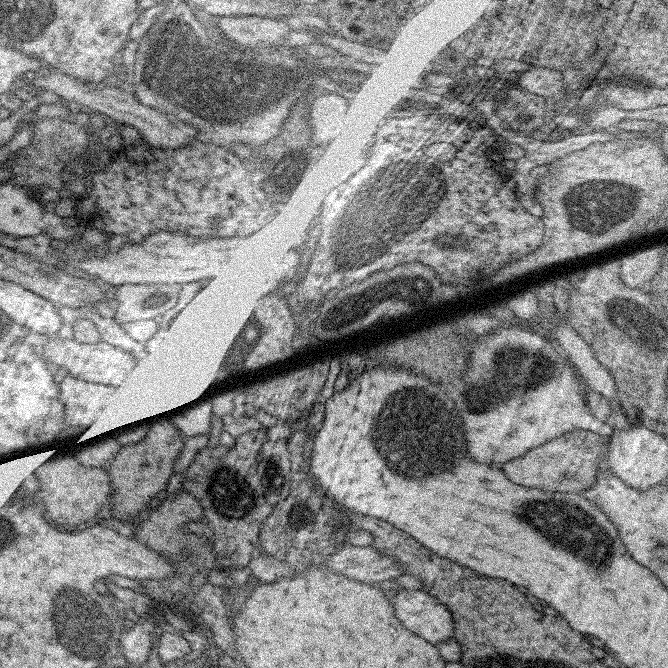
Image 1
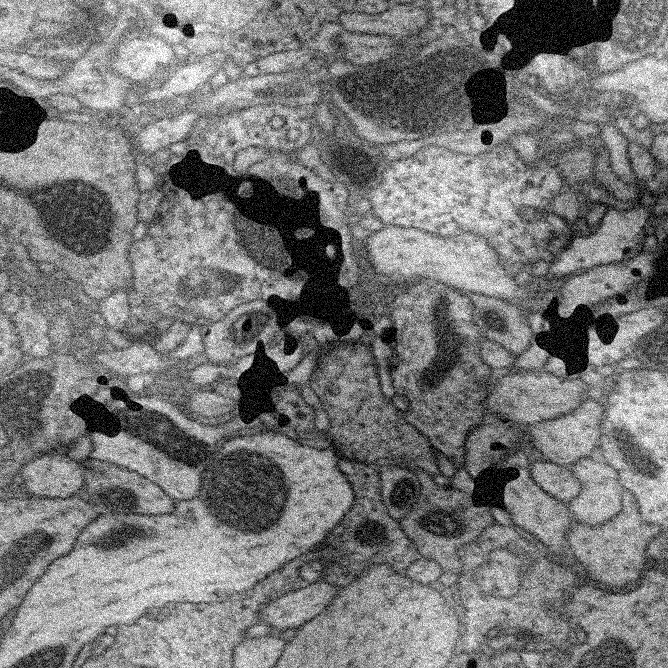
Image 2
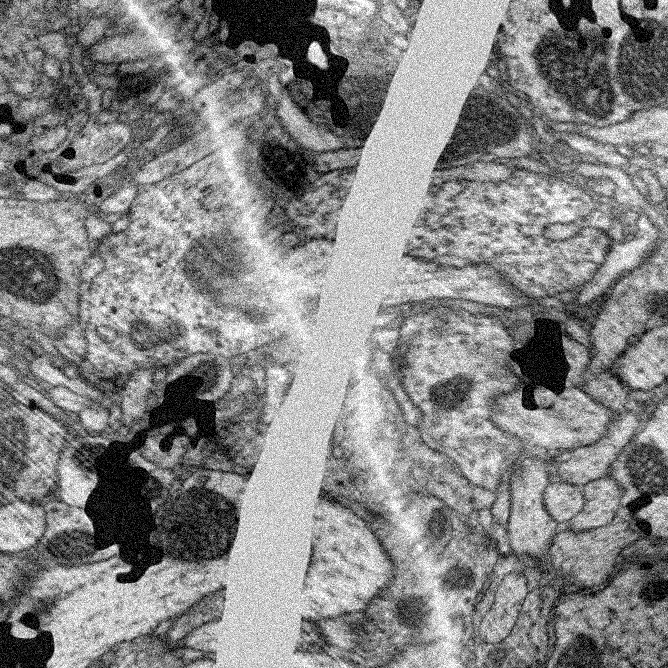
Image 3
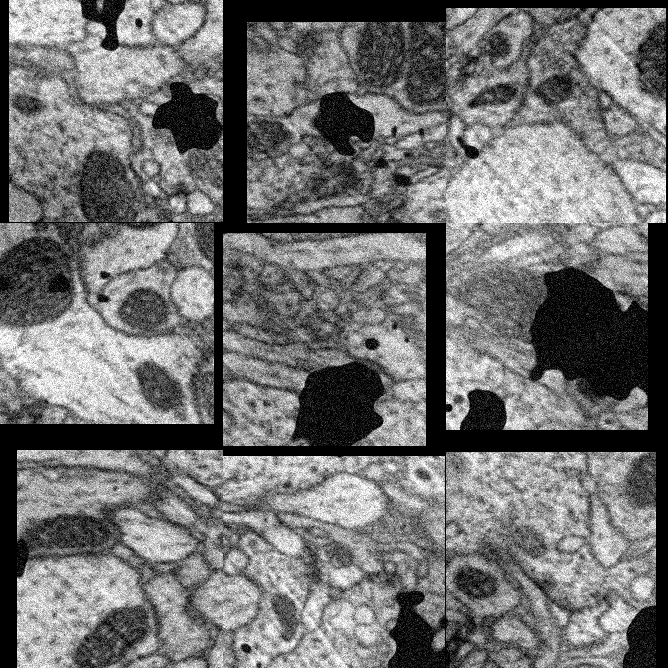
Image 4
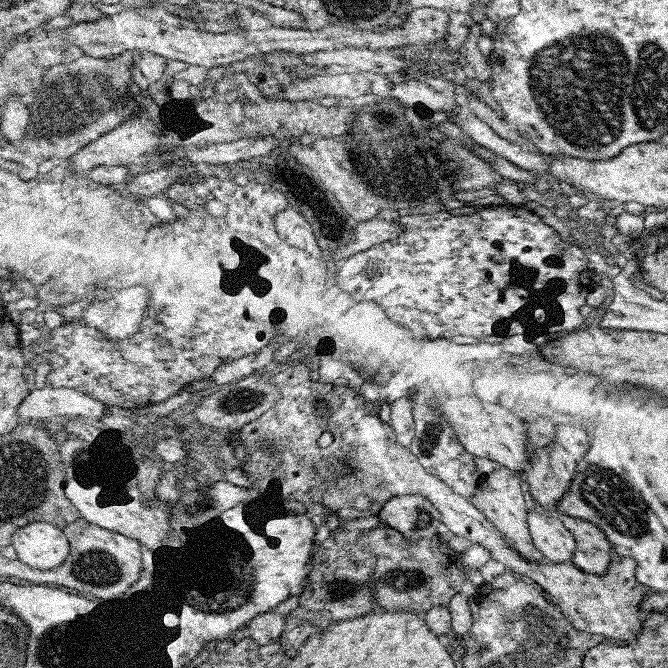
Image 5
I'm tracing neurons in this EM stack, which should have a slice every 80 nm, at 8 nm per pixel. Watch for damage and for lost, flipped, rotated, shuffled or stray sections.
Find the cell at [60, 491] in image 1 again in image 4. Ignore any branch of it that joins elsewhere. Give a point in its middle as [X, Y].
[109, 73]

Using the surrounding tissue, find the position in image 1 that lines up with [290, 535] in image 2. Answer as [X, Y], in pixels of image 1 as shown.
[382, 491]

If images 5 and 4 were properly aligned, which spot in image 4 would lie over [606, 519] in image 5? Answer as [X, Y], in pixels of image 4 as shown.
[125, 651]

